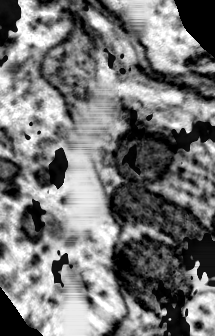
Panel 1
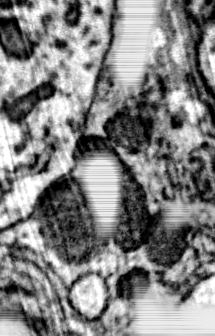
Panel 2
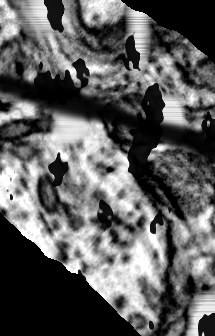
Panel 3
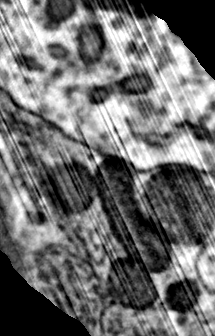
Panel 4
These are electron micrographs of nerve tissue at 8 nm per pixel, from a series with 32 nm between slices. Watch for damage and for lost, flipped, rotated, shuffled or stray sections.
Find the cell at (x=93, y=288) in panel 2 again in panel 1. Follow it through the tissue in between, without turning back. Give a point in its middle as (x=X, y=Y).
(x=210, y=317)

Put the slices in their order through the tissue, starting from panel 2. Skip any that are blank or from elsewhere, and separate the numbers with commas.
2, 4, 1, 3

